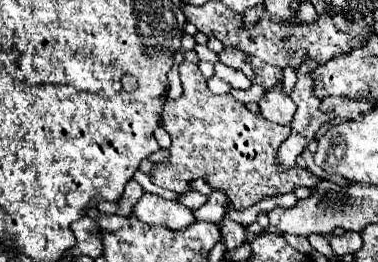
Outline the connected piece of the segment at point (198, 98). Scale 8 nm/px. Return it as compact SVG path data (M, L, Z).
M184 61L180 65L180 79L182 95L178 99L166 99L160 113L160 125L170 135L172 145L168 157L152 165L148 173L154 185L174 193L186 193L194 179L204 179L212 189L224 191L234 209L244 211L264 197L292 193L296 187L312 187L320 181L320 177L308 169L298 165L284 169L278 163L276 153L290 135L288 125L268 123L264 117L250 113L244 103L236 101L230 93L224 95L224 99L214 95L194 63Z

